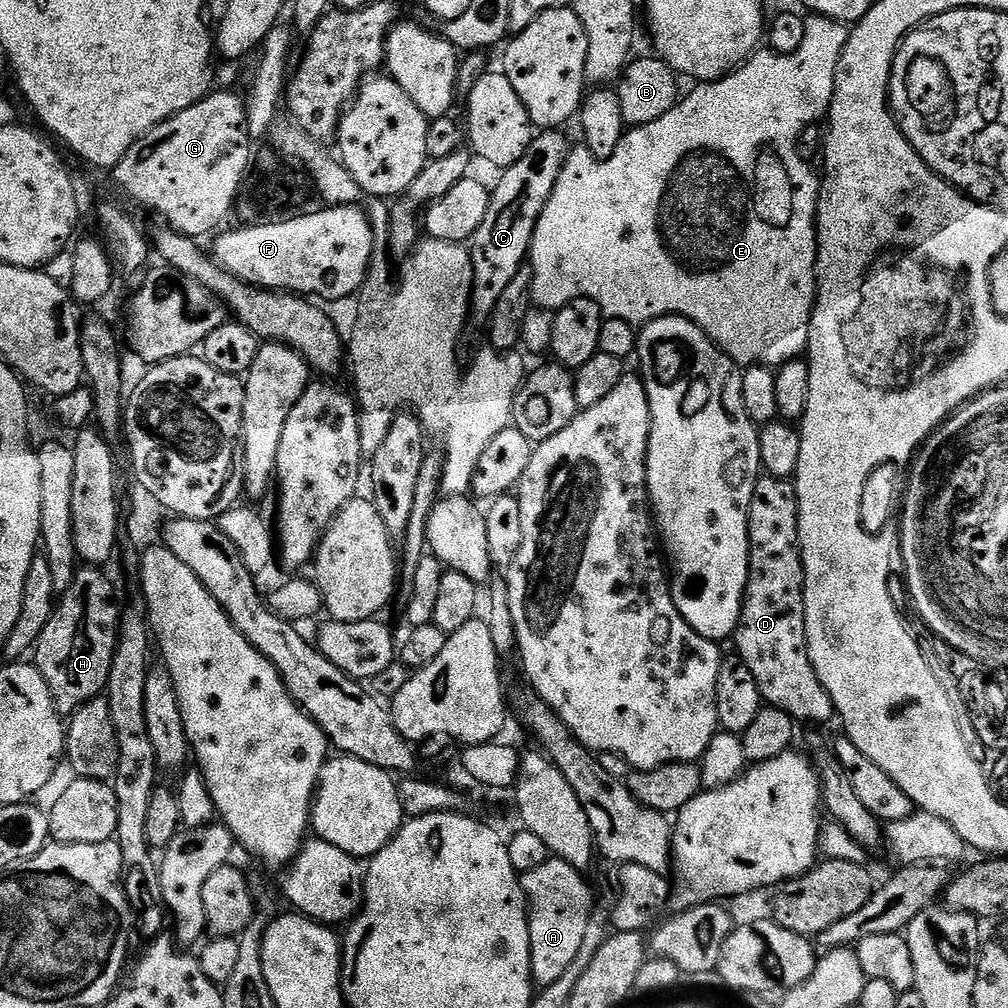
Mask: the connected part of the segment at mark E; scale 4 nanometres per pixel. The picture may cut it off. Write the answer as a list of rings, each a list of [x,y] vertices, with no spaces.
[[[815,14],[809,15],[805,19],[804,25],[806,26],[806,38],[802,38],[802,46],[798,46],[798,50],[794,50],[790,54],[760,50],[749,56],[739,68],[729,72],[727,76],[721,76],[720,79],[711,82],[700,82],[692,94],[683,97],[671,110],[666,114],[662,114],[662,118],[658,118],[658,122],[629,127],[624,133],[622,142],[618,142],[618,150],[614,150],[614,154],[610,154],[610,158],[605,160],[594,158],[594,154],[590,154],[590,150],[583,146],[573,147],[569,151],[568,161],[564,164],[562,174],[558,174],[558,182],[554,186],[554,190],[538,218],[538,226],[532,235],[530,267],[532,269],[532,283],[534,285],[534,300],[537,305],[549,310],[559,310],[572,300],[577,300],[584,296],[587,300],[593,300],[604,311],[605,317],[614,320],[624,320],[633,326],[643,326],[649,320],[658,319],[659,316],[685,316],[688,320],[694,321],[711,338],[716,347],[721,352],[725,352],[738,366],[779,366],[788,364],[791,360],[801,359],[807,353],[808,335],[812,325],[812,307],[816,304],[816,242],[818,239],[816,235],[816,222],[818,219],[816,205],[820,202],[820,180],[817,173],[816,176],[812,173],[813,165],[801,158],[798,145],[800,143],[800,135],[806,129],[820,122],[816,120],[823,121],[827,117],[829,108],[832,106],[834,90],[836,89],[836,71],[838,70],[840,55],[844,53],[844,47],[848,41],[849,29],[841,24],[839,20],[827,20],[825,16]]]

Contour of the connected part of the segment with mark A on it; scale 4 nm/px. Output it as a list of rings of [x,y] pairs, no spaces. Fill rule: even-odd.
[[[550,858],[534,870],[523,873],[524,899],[528,910],[532,978],[543,986],[558,982],[574,962],[578,950],[589,939],[588,923],[592,920],[592,888],[584,881],[585,873],[570,862]]]

